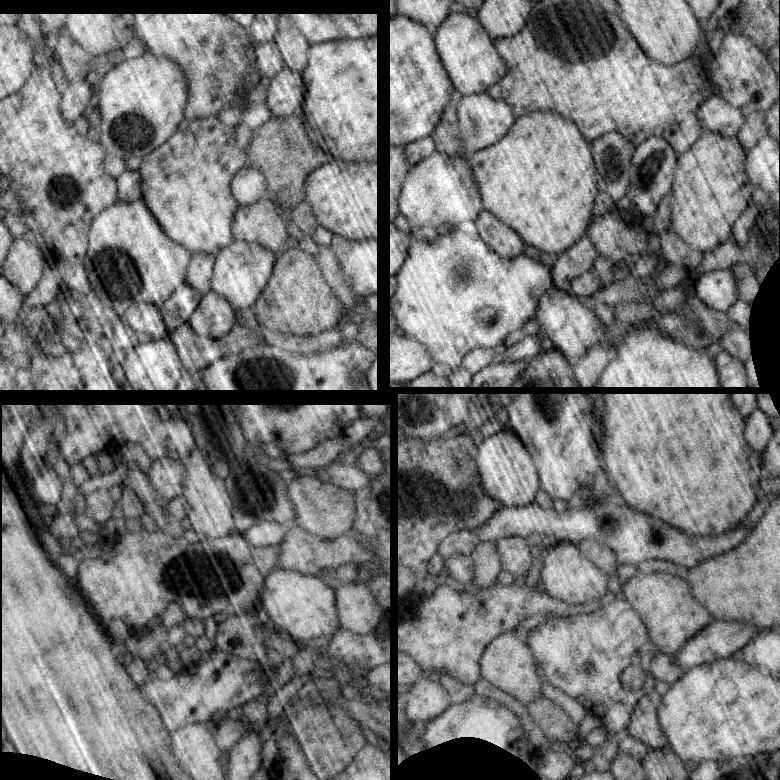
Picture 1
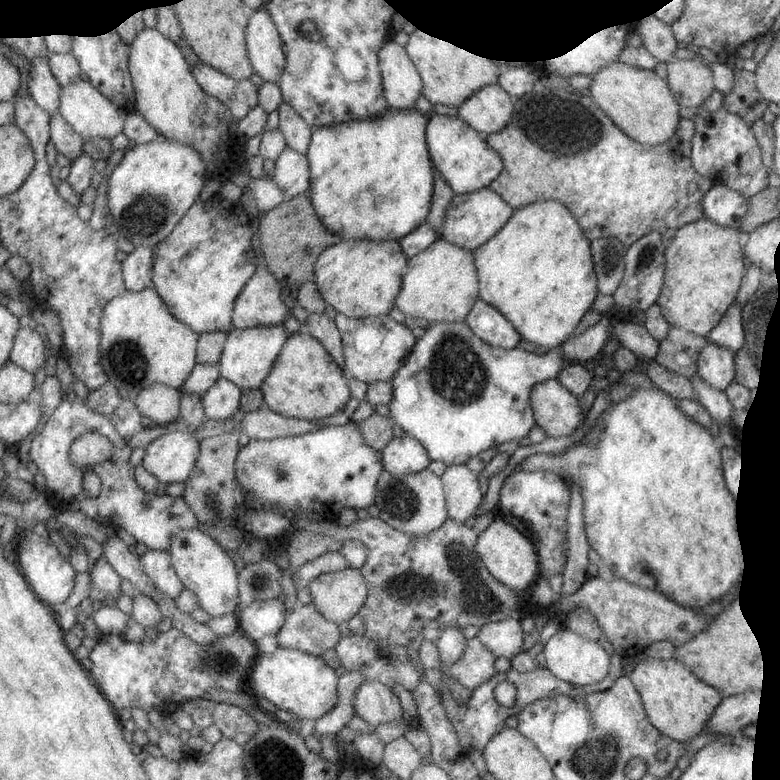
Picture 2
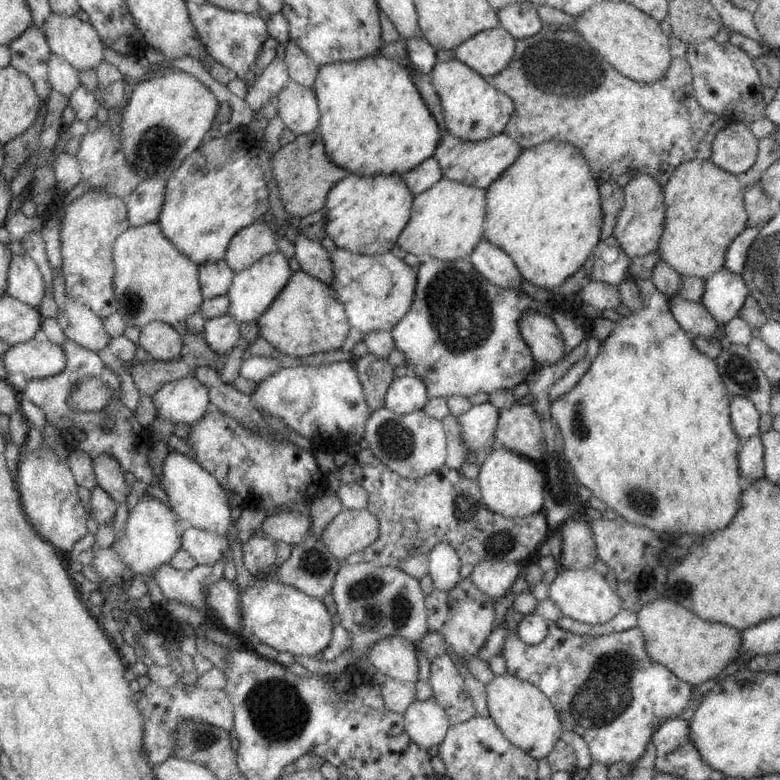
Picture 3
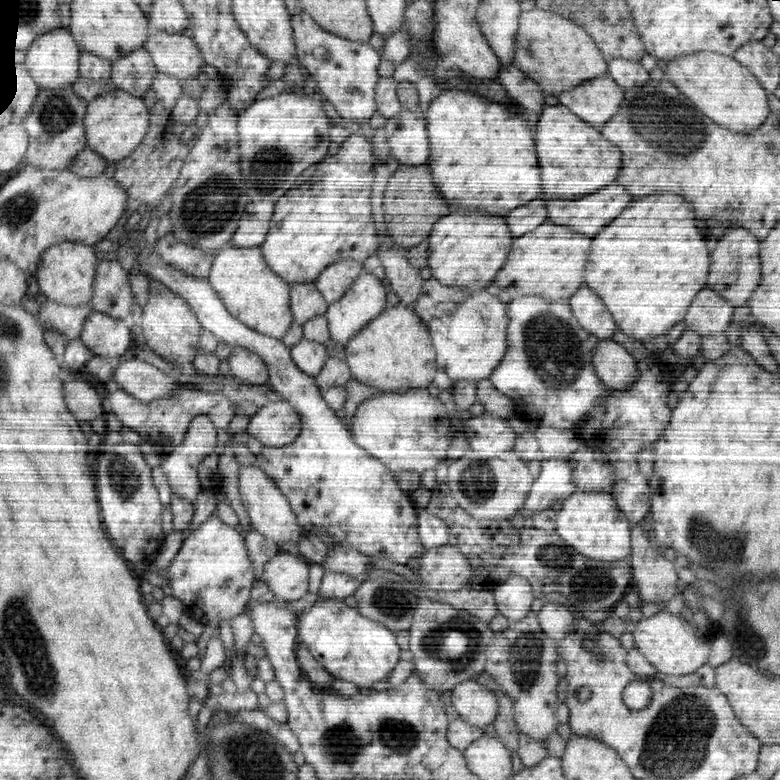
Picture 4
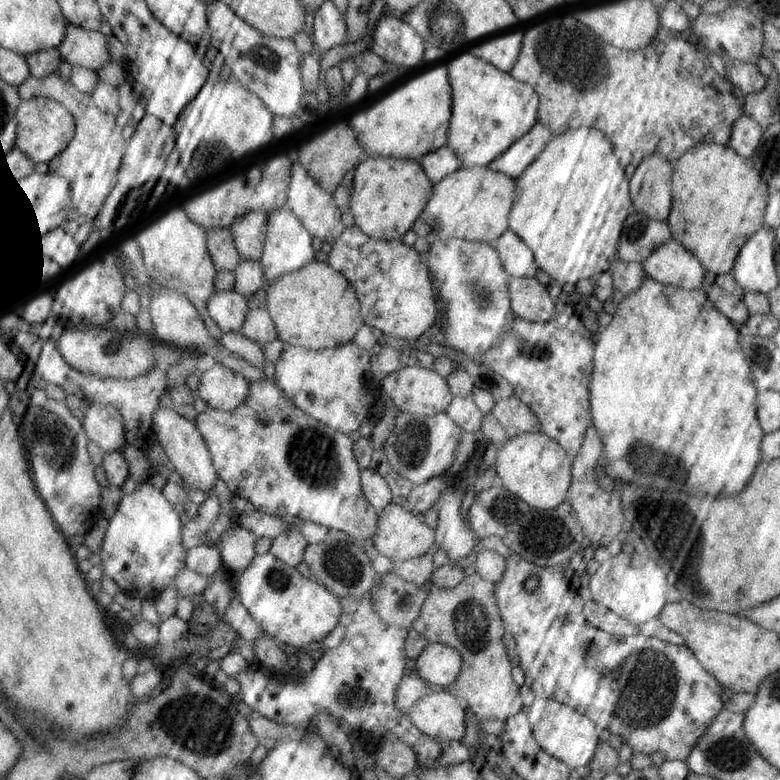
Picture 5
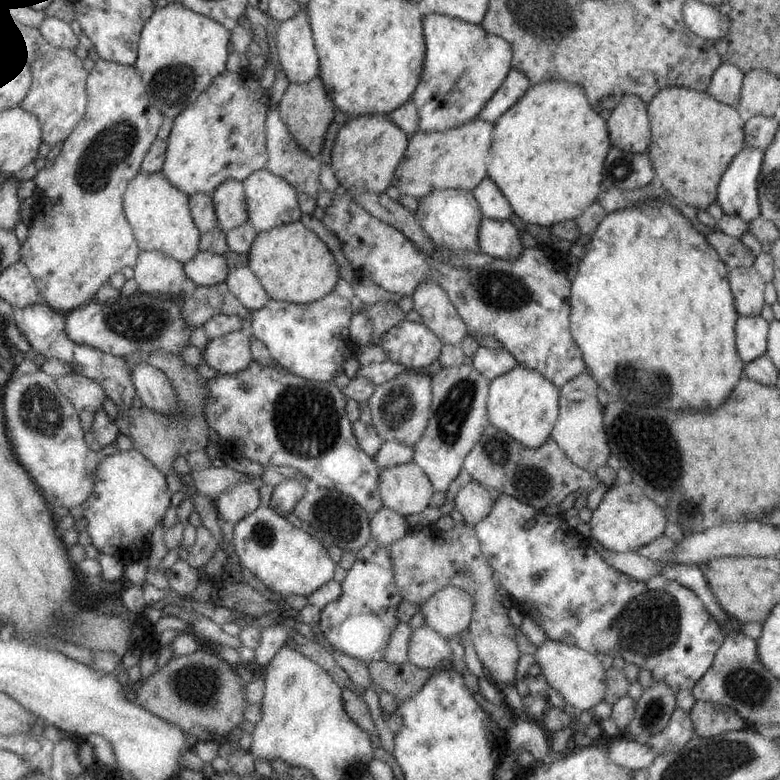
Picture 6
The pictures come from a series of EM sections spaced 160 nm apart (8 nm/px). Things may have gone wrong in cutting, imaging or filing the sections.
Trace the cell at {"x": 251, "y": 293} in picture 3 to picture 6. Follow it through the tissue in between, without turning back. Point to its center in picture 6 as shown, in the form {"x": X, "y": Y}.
{"x": 270, "y": 202}

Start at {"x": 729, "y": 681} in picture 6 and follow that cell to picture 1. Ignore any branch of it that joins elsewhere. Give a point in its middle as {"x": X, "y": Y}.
{"x": 643, "y": 725}

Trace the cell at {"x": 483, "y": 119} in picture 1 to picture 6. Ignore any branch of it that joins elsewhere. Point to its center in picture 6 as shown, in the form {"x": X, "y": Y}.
{"x": 515, "y": 85}

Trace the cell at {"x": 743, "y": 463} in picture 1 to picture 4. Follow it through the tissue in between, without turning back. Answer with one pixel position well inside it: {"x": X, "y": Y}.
{"x": 735, "y": 486}

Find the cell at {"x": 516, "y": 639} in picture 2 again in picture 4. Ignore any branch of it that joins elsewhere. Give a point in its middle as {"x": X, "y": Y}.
{"x": 556, "y": 621}

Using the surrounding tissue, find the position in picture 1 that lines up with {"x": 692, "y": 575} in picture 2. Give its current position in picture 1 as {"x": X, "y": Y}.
{"x": 693, "y": 492}

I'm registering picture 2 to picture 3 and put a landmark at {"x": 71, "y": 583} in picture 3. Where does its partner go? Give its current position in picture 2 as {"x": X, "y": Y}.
{"x": 66, "y": 640}

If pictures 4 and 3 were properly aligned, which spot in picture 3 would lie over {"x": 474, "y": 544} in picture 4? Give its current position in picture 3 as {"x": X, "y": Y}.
{"x": 391, "y": 503}

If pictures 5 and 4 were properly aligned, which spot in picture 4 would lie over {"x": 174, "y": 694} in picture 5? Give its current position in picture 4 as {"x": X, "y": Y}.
{"x": 218, "y": 719}

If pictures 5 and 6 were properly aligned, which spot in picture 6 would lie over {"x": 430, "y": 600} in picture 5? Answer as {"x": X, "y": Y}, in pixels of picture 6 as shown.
{"x": 427, "y": 547}

